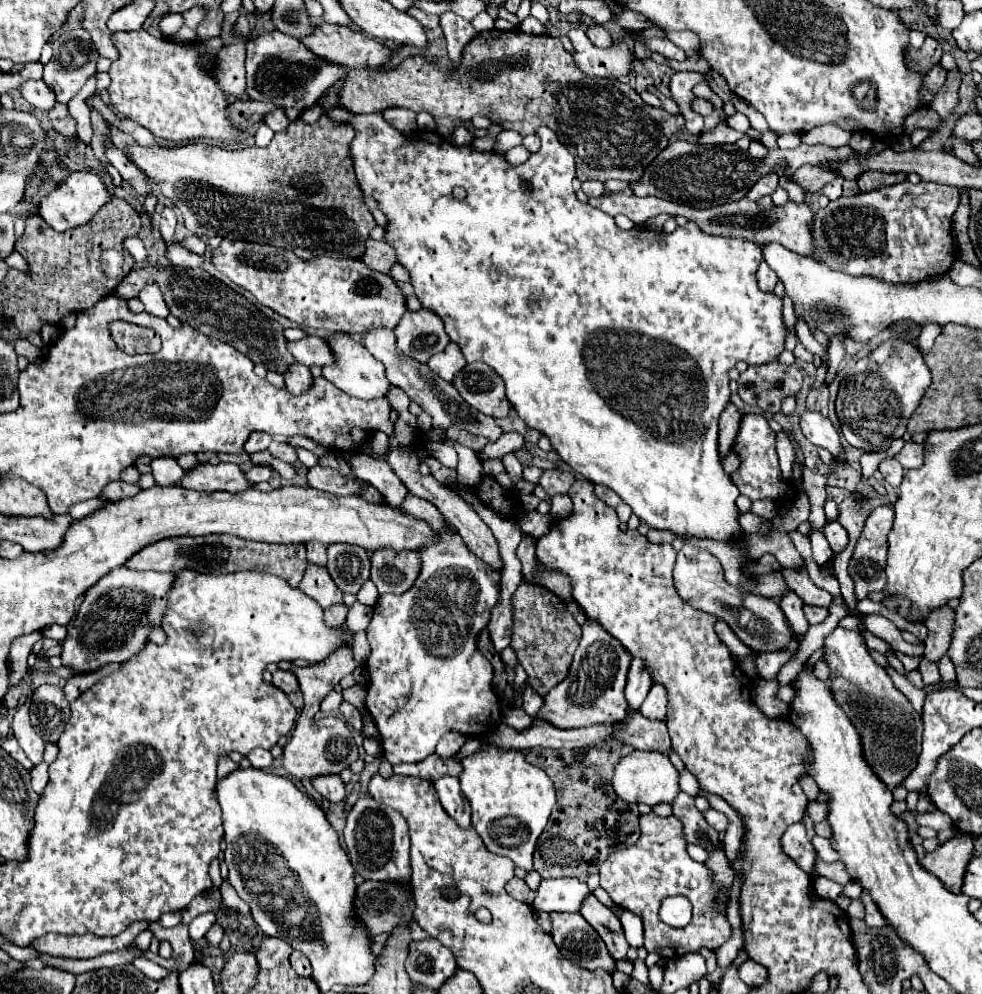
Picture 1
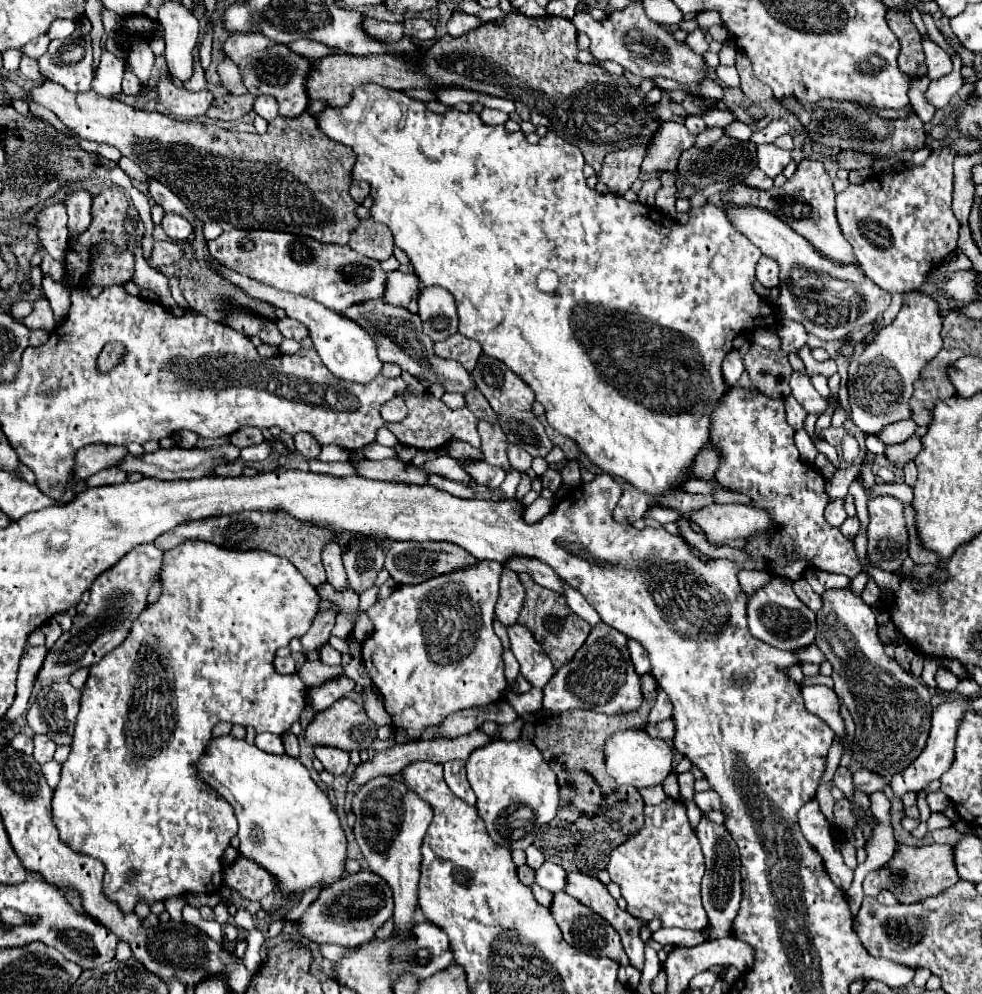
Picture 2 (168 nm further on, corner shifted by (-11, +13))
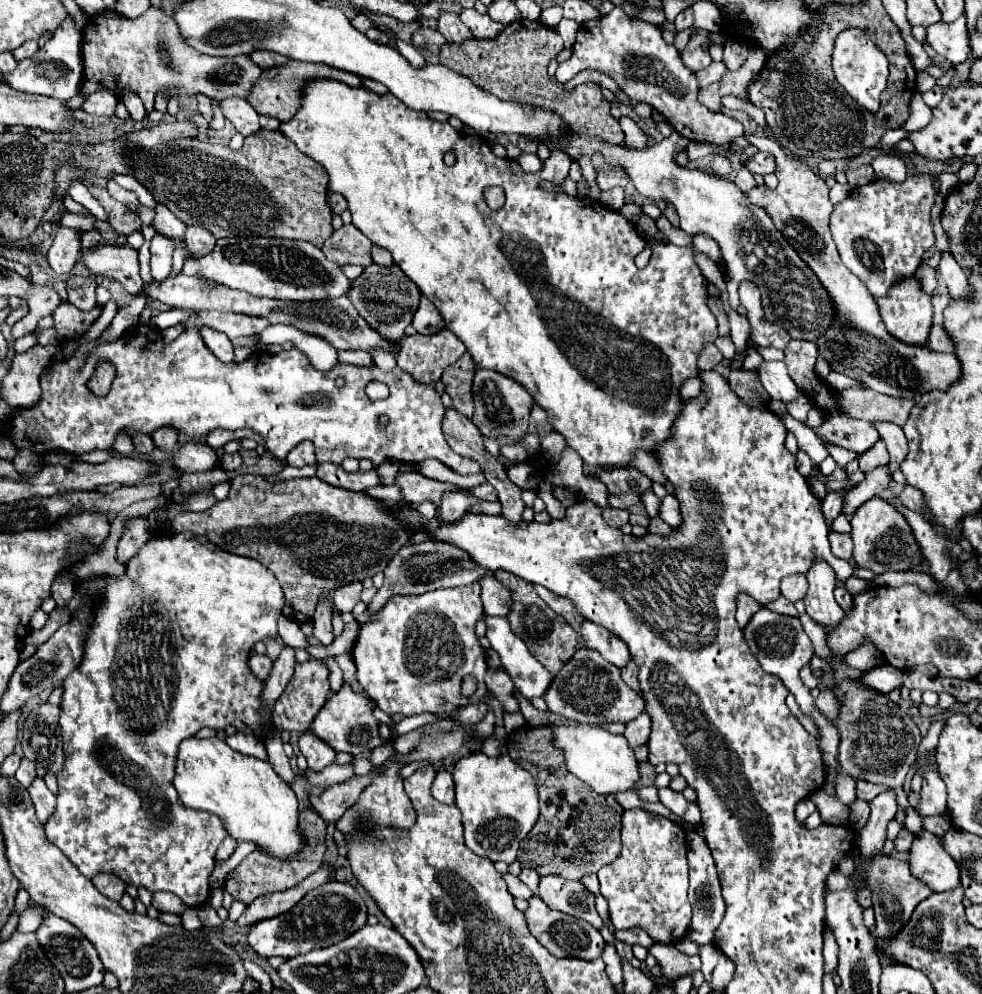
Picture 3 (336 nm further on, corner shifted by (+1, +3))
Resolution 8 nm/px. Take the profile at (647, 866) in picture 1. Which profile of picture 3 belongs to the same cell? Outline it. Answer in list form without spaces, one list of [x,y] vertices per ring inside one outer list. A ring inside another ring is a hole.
[[[644,809],[622,813],[622,851],[598,871],[600,893],[610,905],[610,917],[616,931],[640,927],[656,943],[676,943],[690,925],[688,903],[688,863],[686,831],[660,815]]]

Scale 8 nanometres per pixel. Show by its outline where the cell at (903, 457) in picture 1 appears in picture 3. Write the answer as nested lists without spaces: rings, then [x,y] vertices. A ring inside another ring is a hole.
[[[878,467],[870,473],[866,473],[864,481],[860,481],[856,487],[852,487],[846,497],[844,497],[844,505],[842,505],[842,513],[844,515],[852,515],[864,501],[880,495],[890,483],[890,475],[888,475],[888,467]]]

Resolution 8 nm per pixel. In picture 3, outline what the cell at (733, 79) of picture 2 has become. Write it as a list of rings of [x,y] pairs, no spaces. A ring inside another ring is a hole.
[[[712,61],[712,63],[710,63],[710,67],[706,67],[704,71],[696,73],[696,77],[698,77],[700,87],[704,87],[704,85],[710,85],[710,83],[720,81],[720,79],[722,79],[722,75],[724,75],[726,71],[728,71],[728,69],[726,69],[726,65],[724,65],[722,61],[720,61],[720,63]]]

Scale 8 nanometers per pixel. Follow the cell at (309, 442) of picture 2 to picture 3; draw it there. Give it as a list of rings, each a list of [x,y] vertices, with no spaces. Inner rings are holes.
[[[302,441],[298,447],[294,447],[288,453],[288,465],[292,467],[306,467],[306,465],[316,465],[316,455],[314,455],[314,445],[310,441]]]

